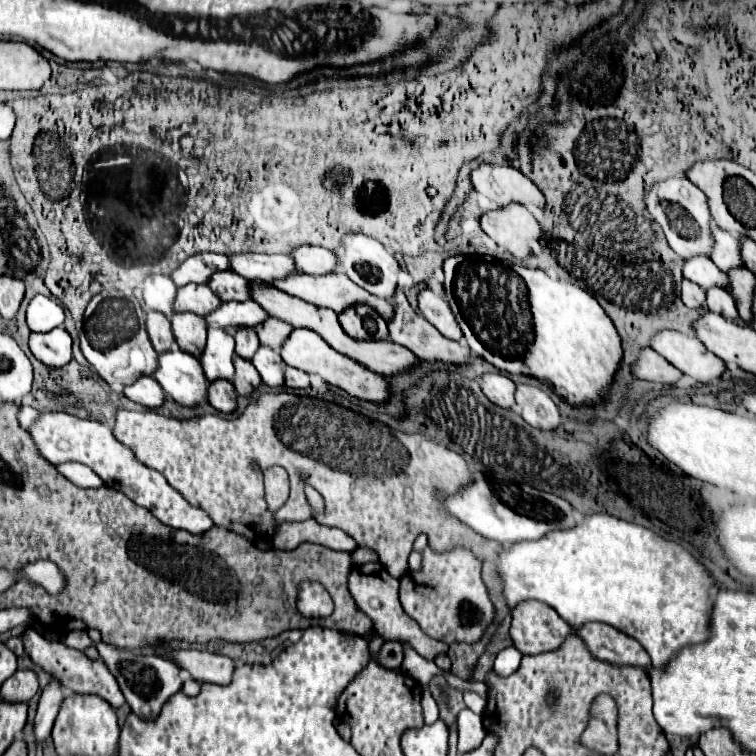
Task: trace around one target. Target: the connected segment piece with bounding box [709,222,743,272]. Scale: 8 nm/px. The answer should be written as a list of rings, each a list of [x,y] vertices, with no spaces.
[[[711,224],[711,232],[713,232],[713,252],[709,254],[711,260],[717,264],[717,268],[721,268],[723,272],[735,266],[743,266],[741,256],[739,256],[739,242],[733,234],[717,228],[717,224]]]

